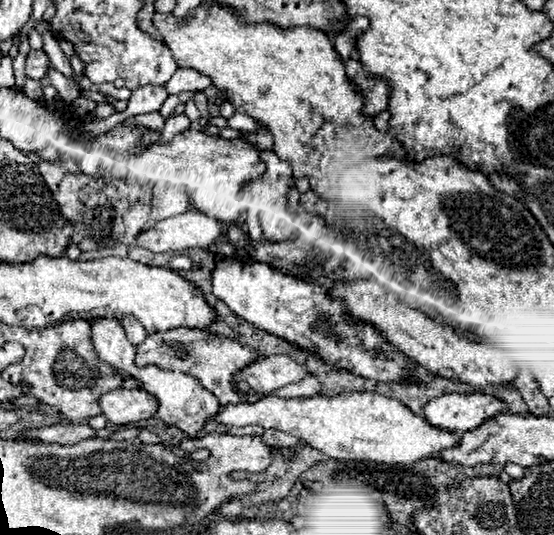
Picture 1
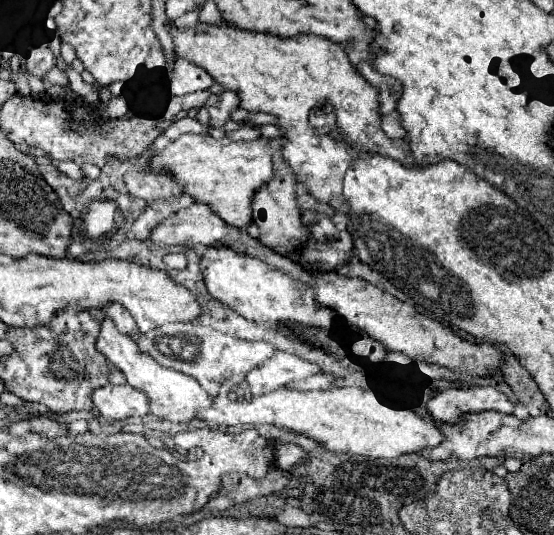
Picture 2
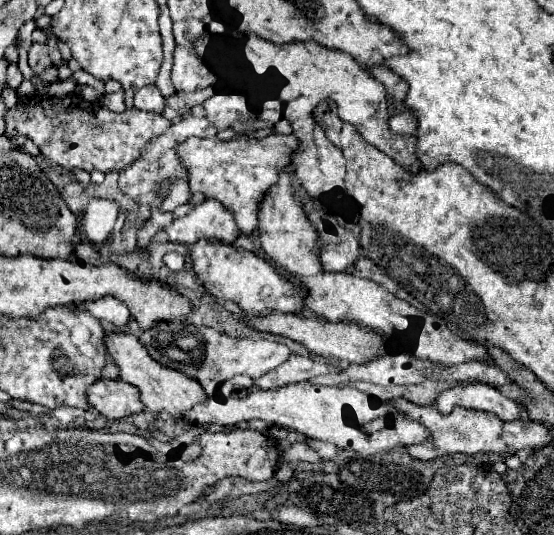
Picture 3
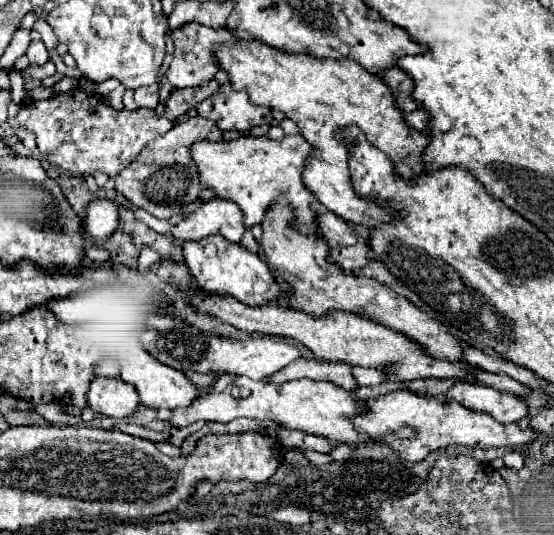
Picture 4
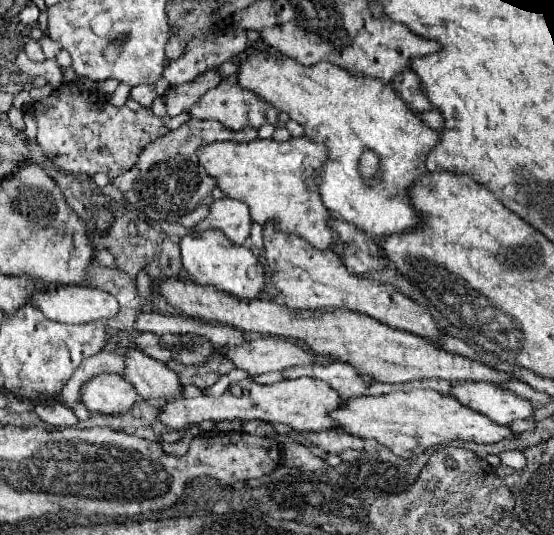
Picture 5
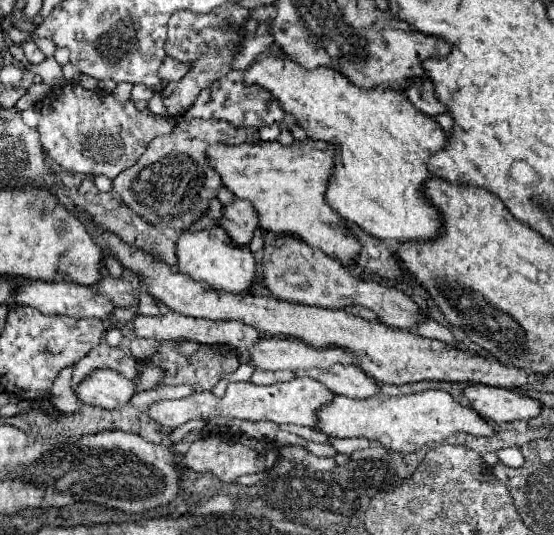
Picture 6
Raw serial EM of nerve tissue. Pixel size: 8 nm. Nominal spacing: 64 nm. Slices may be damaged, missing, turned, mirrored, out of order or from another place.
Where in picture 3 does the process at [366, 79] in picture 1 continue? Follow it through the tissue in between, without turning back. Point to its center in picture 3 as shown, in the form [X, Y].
[396, 87]

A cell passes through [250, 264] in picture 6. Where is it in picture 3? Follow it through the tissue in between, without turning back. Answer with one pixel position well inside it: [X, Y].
[232, 275]

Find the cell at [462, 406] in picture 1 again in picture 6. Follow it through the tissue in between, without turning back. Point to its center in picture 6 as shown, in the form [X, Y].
[499, 404]

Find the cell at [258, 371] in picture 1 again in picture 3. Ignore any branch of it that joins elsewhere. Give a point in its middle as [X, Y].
[298, 369]

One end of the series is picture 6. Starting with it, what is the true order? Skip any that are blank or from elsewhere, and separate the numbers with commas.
6, 5, 4, 3, 2, 1

